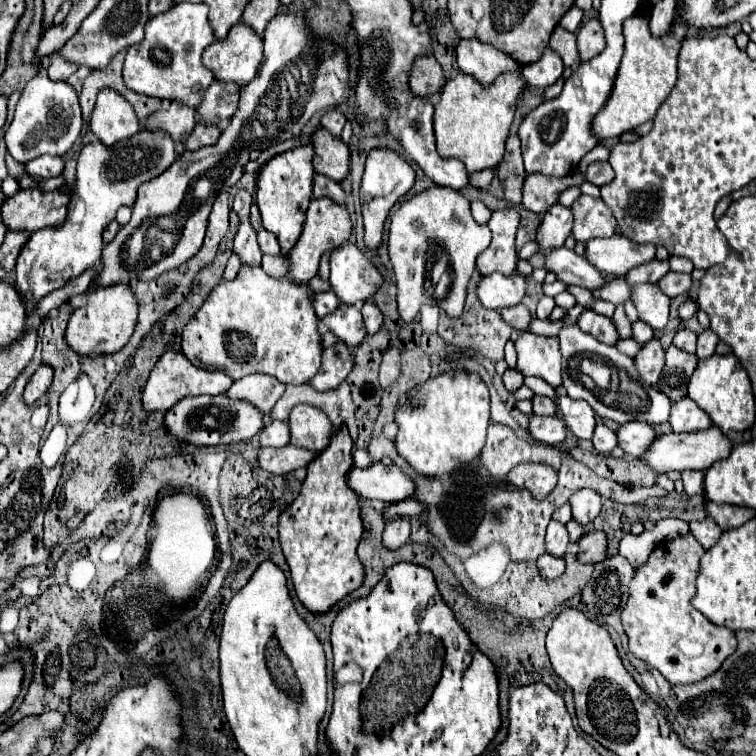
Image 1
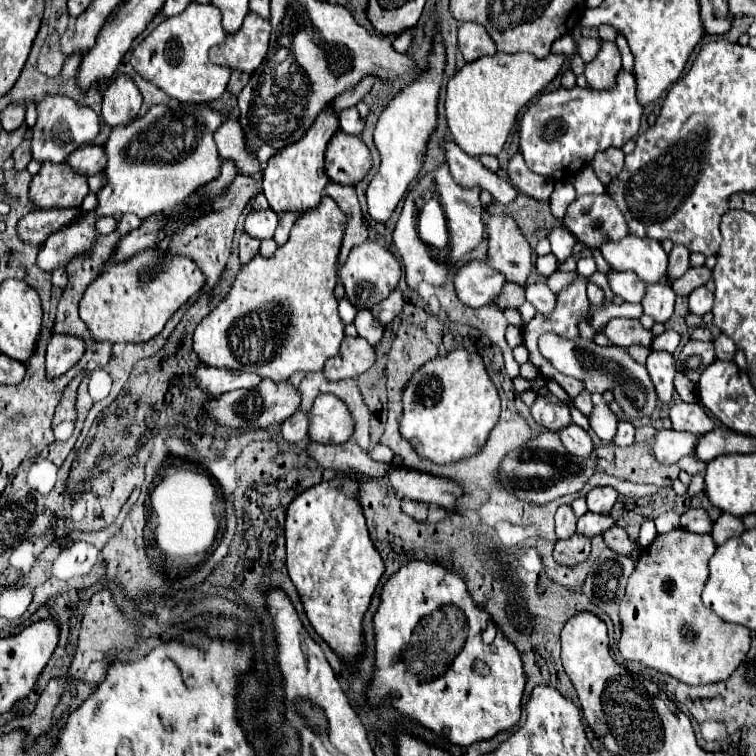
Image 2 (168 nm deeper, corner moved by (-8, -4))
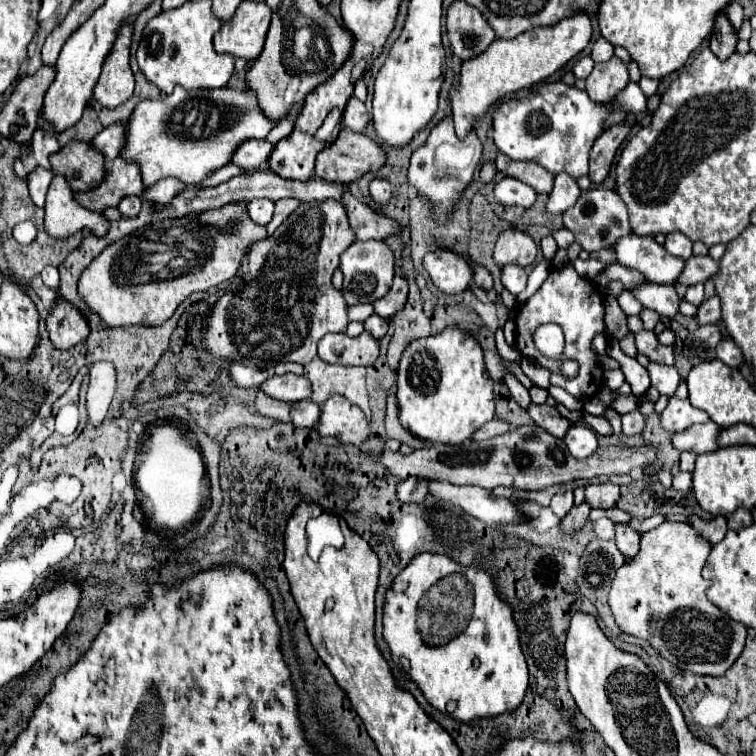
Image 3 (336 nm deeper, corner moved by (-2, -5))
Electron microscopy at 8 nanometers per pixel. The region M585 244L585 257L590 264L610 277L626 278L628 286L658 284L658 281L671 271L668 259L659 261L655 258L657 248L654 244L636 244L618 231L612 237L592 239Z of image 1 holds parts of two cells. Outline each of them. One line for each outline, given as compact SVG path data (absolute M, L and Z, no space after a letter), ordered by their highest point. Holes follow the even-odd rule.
M618 231L607 238L592 239L586 244L585 257L597 270L610 277L625 278L636 266L655 259L654 244L636 244Z
M654 259L643 263L643 265L636 266L634 269L629 270L625 274L628 286L640 285L640 284L658 284L658 281L668 274L670 270L669 260Z

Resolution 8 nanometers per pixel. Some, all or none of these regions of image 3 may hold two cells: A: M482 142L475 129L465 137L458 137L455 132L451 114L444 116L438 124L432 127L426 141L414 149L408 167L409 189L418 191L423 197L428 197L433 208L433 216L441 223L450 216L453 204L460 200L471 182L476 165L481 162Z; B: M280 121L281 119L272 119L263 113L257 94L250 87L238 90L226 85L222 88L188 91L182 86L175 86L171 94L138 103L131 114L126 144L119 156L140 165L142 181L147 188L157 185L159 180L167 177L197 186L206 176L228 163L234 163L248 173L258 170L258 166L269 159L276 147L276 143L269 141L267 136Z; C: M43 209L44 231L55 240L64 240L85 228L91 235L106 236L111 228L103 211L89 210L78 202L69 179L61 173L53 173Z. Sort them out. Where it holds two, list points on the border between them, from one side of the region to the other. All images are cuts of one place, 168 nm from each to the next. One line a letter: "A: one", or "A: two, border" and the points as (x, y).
A: one
B: two, border (266, 138), (253, 137), (245, 141), (233, 153), (231, 162)
C: one

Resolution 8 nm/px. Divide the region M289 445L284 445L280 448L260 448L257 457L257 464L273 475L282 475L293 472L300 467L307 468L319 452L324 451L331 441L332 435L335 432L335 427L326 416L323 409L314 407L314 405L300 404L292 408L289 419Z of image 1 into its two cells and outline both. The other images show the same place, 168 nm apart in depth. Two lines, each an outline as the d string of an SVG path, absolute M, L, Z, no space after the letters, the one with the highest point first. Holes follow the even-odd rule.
M296 405L287 422L290 444L313 452L324 451L335 432L335 427L324 410L314 405Z
M289 444L280 448L260 448L257 464L273 475L282 475L300 467L307 468L316 456L319 456L319 452Z

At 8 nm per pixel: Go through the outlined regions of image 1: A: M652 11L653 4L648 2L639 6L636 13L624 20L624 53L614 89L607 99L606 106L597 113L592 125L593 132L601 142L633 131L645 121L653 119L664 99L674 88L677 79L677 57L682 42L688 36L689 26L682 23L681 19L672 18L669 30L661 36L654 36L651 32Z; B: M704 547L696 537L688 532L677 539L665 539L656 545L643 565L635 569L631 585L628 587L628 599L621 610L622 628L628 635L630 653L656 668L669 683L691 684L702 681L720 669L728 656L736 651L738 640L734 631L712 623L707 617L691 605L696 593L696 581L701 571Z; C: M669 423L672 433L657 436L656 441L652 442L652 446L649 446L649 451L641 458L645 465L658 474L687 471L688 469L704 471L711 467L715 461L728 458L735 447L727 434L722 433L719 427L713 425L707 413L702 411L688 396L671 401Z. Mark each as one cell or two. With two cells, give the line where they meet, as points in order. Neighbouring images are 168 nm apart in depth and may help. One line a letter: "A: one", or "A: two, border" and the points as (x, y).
A: one
B: one
C: two, border (712, 425), (688, 432), (672, 432)

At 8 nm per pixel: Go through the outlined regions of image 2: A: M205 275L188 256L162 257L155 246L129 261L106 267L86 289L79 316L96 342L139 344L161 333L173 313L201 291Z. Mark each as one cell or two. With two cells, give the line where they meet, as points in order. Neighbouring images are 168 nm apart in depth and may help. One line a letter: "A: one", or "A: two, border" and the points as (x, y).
A: one

